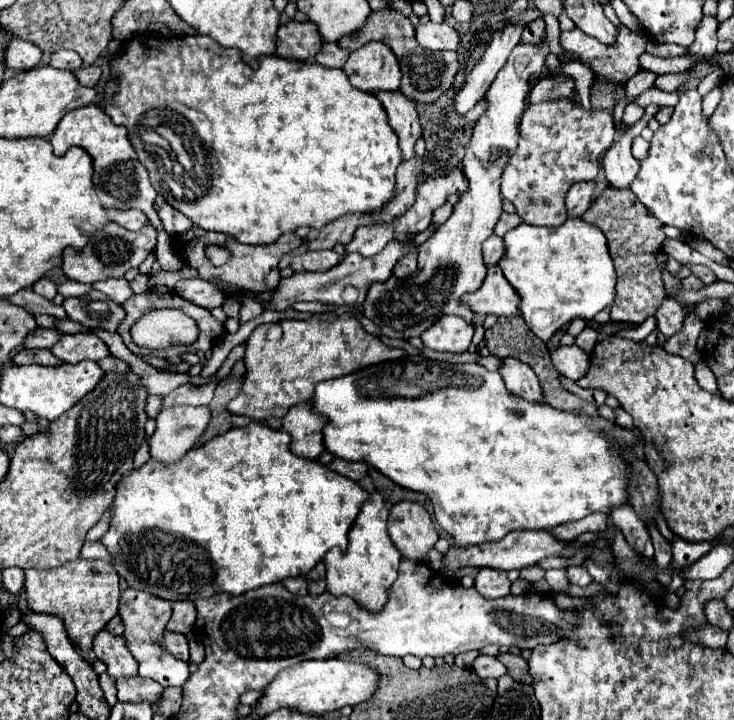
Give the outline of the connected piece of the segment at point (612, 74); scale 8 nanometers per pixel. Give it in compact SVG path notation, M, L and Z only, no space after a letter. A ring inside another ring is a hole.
M620 27L618 29L618 41L612 47L602 45L600 41L594 41L590 35L582 33L580 29L572 29L572 31L562 31L560 33L560 45L564 49L564 55L568 57L568 61L580 61L582 65L586 65L592 73L594 73L594 83L626 83L630 77L634 77L640 71L640 61L638 57L644 53L646 49L646 35L638 35L634 31L630 31L628 27Z

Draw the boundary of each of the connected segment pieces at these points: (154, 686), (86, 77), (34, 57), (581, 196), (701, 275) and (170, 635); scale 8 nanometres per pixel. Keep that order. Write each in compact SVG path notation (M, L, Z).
M138 675L120 677L116 681L116 687L118 687L118 701L130 701L130 703L138 703L138 701L156 703L158 695L162 693L162 685Z
M90 65L90 67L80 67L78 71L74 71L76 79L86 85L86 87L96 87L100 77L102 77L102 69L98 65Z
M12 37L4 55L6 55L6 67L20 71L34 69L42 61L42 51L34 43L22 41L18 37Z
M594 181L572 185L570 193L566 195L566 209L568 217L582 217L582 213L590 207L594 193Z
M688 263L686 265L690 271L692 271L692 275L696 275L704 285L710 285L710 283L714 283L716 281L716 275L708 269L708 267L704 267L704 265L696 265L696 263Z
M164 631L162 633L162 639L160 639L160 645L172 653L174 657L182 659L182 661L188 661L188 641L182 633L174 633L174 631Z

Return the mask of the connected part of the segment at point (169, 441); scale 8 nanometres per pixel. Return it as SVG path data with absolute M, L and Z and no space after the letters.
M176 405L162 409L160 415L156 417L156 433L148 437L150 443L150 455L162 463L174 463L184 457L184 453L198 443L198 437L206 431L210 423L210 407L192 407L192 405Z

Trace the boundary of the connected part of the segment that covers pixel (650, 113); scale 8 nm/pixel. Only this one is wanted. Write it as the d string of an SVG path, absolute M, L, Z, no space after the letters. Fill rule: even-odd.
M650 104L644 112L643 117L632 127L624 129L618 139L612 143L612 147L606 151L604 159L602 159L602 165L604 165L604 171L606 171L606 177L608 181L612 183L612 187L618 187L618 189L626 189L638 169L640 169L640 163L632 157L630 153L630 145L632 145L632 139L636 135L640 135L640 131L646 127L644 121L650 121L656 113L659 111L660 107L656 104Z

